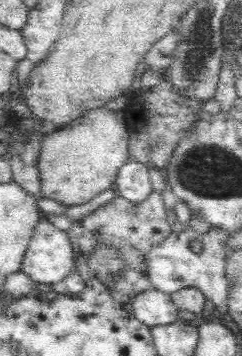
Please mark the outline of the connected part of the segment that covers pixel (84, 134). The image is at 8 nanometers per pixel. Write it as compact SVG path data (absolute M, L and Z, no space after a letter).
M107 107L86 110L78 119L42 137L37 197L65 207L91 202L116 183L117 171L128 157L128 126L123 113Z

